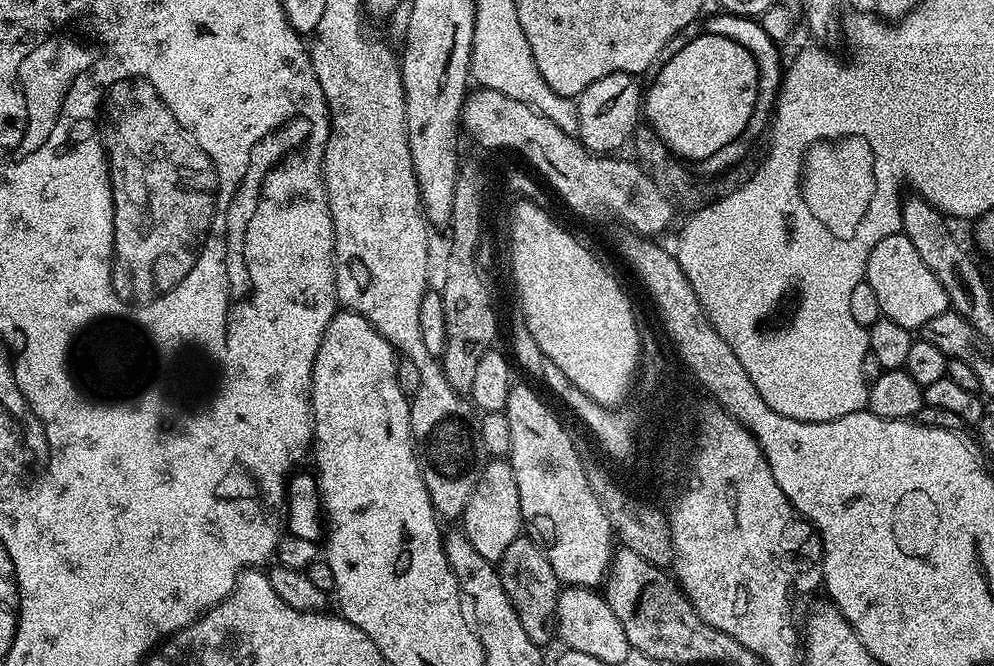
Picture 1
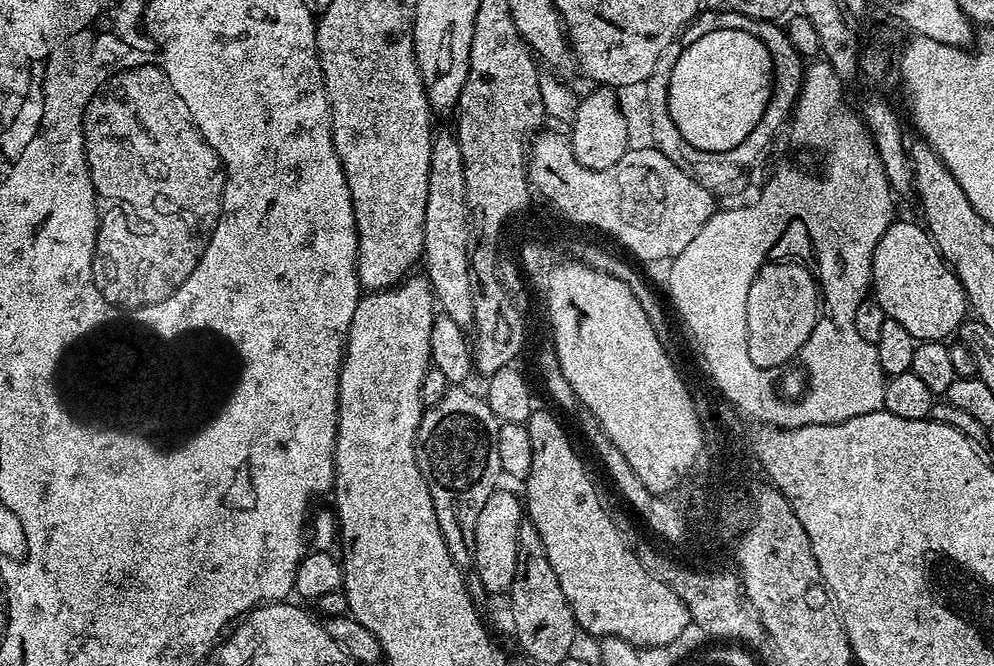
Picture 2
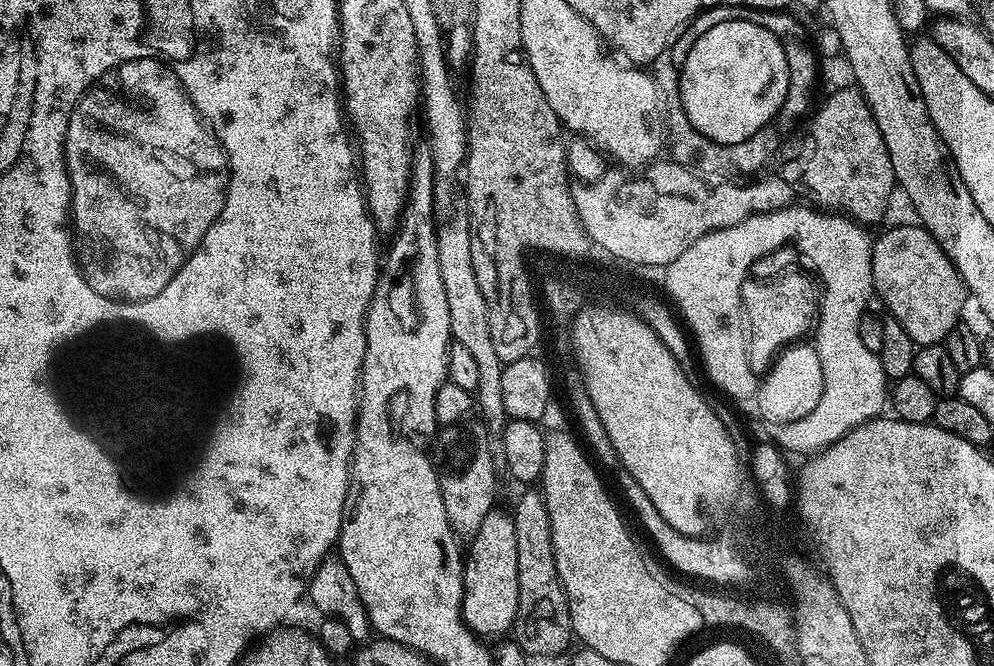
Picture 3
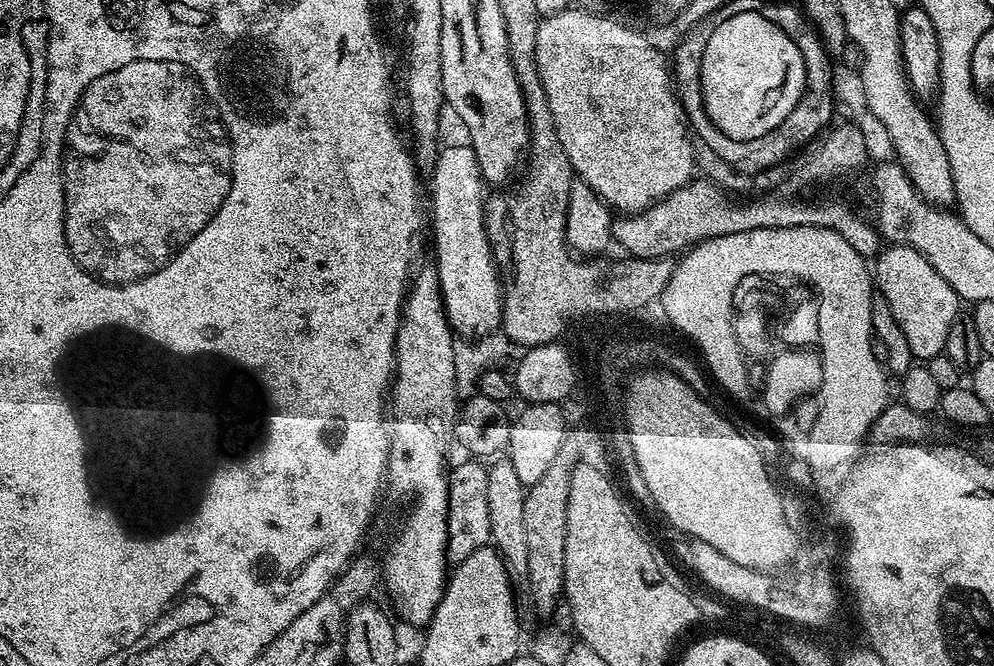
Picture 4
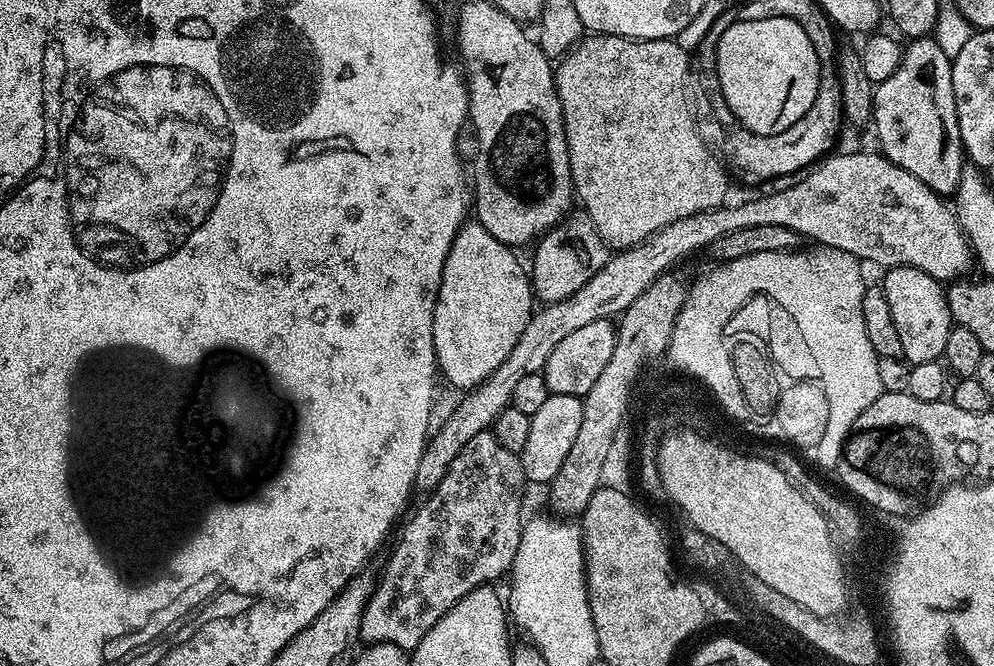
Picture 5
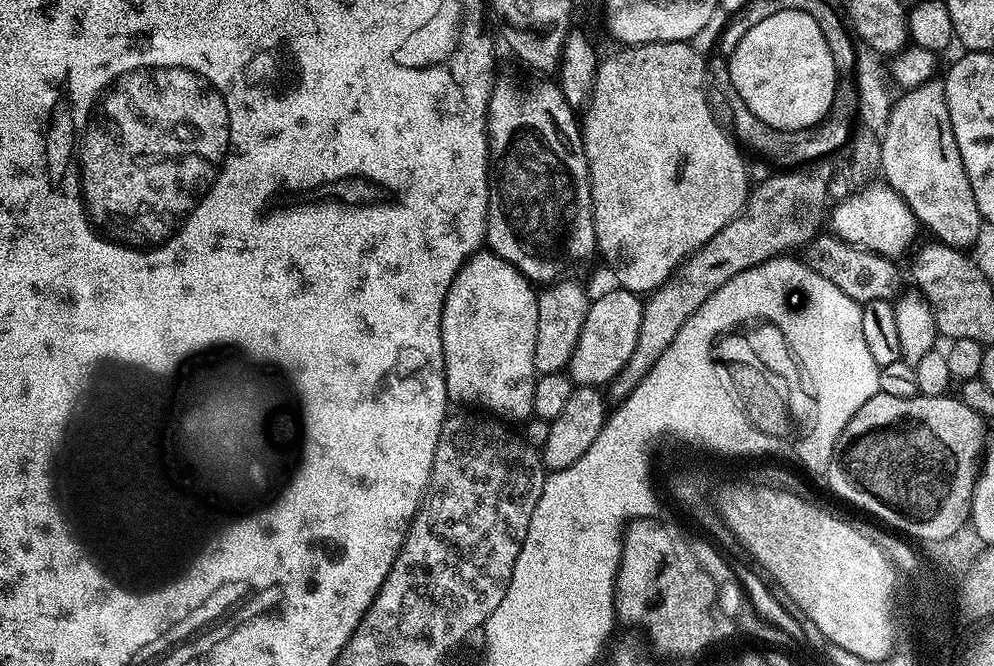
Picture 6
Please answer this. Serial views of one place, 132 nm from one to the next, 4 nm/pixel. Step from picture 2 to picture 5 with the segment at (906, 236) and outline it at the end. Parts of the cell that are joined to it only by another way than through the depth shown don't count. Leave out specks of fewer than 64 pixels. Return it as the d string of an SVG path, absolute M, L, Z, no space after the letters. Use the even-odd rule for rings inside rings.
M910 266L890 268L883 275L882 287L886 302L890 302L890 315L898 330L898 339L902 341L903 359L909 365L940 360L946 350L946 338L954 327L945 285Z

